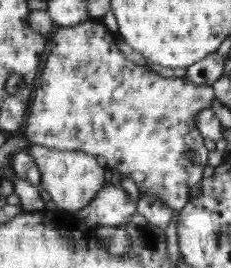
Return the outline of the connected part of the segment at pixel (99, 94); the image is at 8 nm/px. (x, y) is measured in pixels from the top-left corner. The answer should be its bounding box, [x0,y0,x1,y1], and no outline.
[26,17,215,211]

